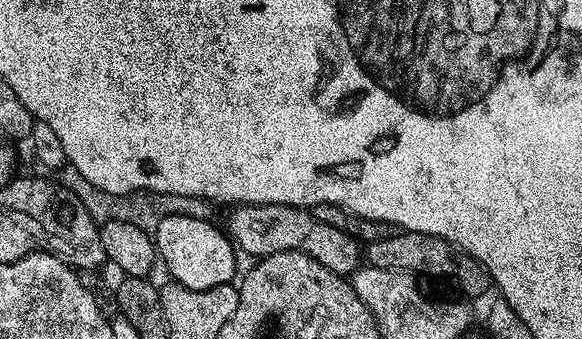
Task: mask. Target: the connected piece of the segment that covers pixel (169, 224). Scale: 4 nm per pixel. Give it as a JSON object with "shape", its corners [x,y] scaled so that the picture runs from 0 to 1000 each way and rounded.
{"shape":[[[328,625],[306,637],[285,637],[265,681],[268,746],[273,770],[289,794],[287,817],[309,844],[352,855],[393,841],[407,817],[407,729],[383,676],[351,643],[335,643]]]}

